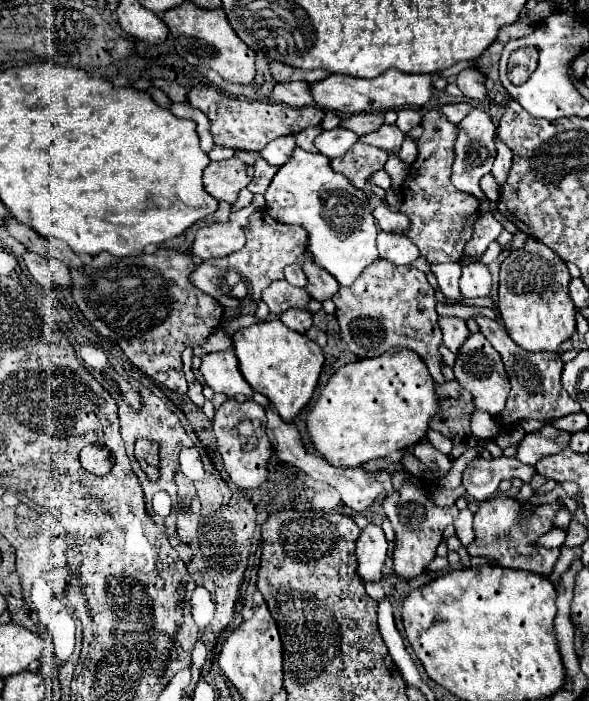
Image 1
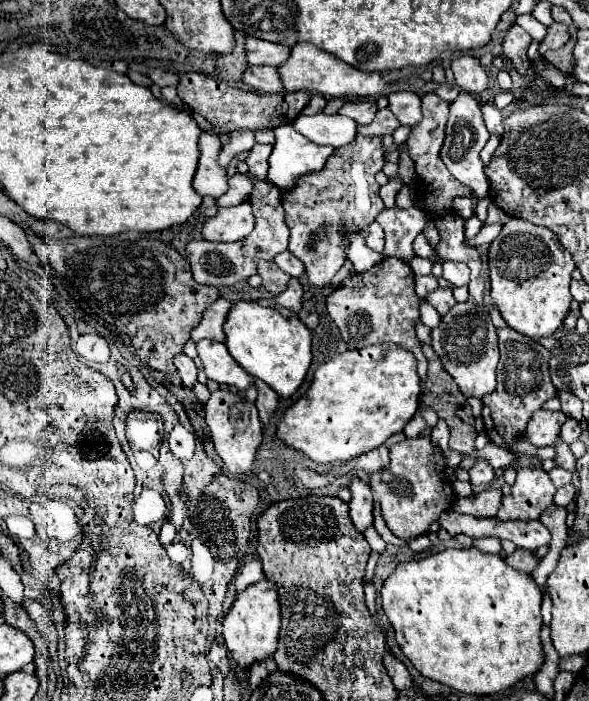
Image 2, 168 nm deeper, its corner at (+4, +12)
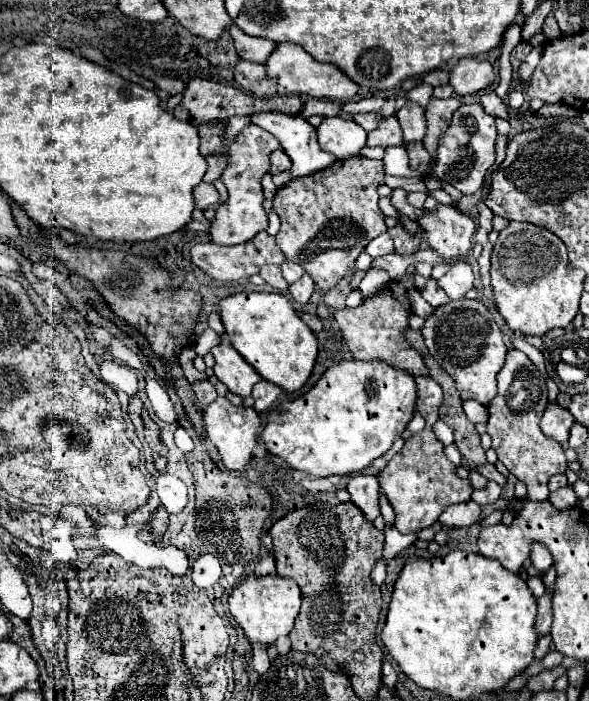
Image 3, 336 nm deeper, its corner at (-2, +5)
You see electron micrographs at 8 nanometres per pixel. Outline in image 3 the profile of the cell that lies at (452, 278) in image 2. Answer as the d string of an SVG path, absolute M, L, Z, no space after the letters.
M455 263L437 283L451 299L461 299L469 289L473 289L473 279L475 275L469 263Z

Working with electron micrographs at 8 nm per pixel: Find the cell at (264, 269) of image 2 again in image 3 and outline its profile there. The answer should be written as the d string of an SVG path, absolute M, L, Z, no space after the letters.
M263 265L259 275L261 275L261 277L263 277L275 291L279 291L279 293L287 293L289 283L283 279L279 267L275 267L275 265Z

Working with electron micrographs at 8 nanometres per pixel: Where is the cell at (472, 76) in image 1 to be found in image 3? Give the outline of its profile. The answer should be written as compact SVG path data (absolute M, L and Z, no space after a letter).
M461 59L455 69L451 71L449 85L457 95L473 95L479 91L485 91L495 81L495 73L489 61L473 59Z

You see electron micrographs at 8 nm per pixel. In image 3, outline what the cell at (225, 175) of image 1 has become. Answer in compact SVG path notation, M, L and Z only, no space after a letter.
M203 181L193 189L193 197L195 197L195 207L199 207L199 209L207 209L207 207L219 203L217 189L211 183L203 183Z

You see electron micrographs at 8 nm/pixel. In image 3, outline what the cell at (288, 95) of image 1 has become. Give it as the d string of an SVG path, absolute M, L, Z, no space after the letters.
M241 59L235 67L235 81L255 97L271 99L277 95L277 83L267 75L265 65Z

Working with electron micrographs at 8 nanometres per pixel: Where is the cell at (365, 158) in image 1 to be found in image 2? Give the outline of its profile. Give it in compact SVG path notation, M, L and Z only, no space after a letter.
M357 136L357 140L337 148L323 170L301 176L293 188L281 194L285 224L291 232L287 250L305 264L307 278L313 286L327 286L345 264L349 230L369 226L385 208L379 198L379 184L375 182L375 174L385 164L383 152L381 138Z

